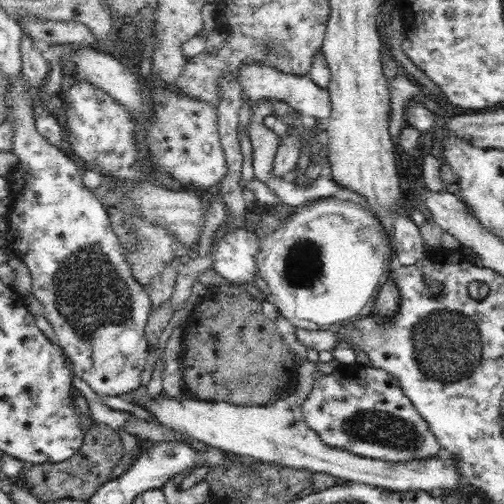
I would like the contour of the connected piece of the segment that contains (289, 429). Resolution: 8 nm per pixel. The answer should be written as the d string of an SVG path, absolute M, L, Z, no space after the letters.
M308 357L299 362L297 388L289 393L284 401L266 408L255 406L234 406L226 402L202 401L191 397L168 395L164 392L154 396L145 386L138 385L130 391L123 391L120 396L125 401L142 408L164 428L196 438L209 449L222 453L233 453L238 458L250 457L263 463L279 464L298 470L326 472L344 481L368 483L389 488L393 491L420 489L432 492L440 487L458 485L458 474L454 465L443 453L434 461L402 462L396 465L376 459L360 456L347 450L328 446L318 433L315 433L303 419L302 405L311 396L317 381L318 362Z

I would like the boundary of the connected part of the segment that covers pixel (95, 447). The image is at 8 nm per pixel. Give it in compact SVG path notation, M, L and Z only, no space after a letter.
M94 421L82 448L73 457L59 463L36 463L24 472L22 483L28 486L42 503L60 499L85 501L96 489L111 480L112 470L123 456L122 438L107 424Z

